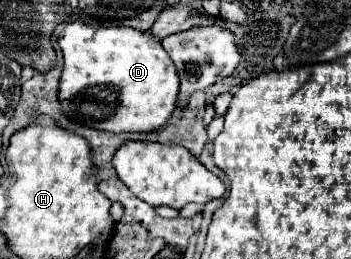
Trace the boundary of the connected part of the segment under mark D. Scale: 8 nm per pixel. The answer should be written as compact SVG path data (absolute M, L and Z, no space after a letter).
M71 21L57 37L59 49L63 53L63 73L59 79L57 99L61 103L61 113L85 127L121 133L137 131L149 133L167 123L173 109L177 107L179 77L173 61L161 47L159 39L153 39L149 31L141 33L131 27L91 27L83 21Z

